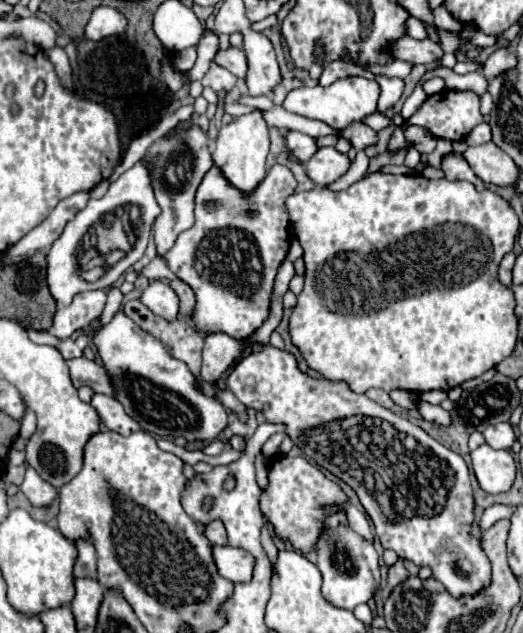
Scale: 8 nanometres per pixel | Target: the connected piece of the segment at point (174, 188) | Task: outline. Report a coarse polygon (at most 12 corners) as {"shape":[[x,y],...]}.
{"shape":[[198,123],[170,129],[142,157],[162,213],[158,255],[194,225],[194,193],[212,167]]}

